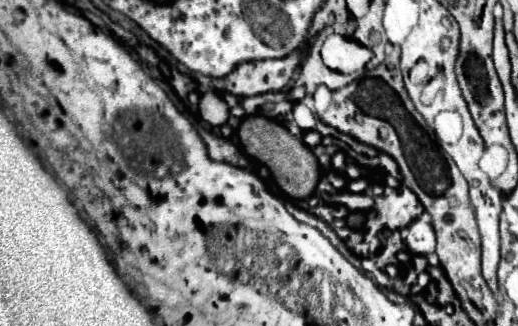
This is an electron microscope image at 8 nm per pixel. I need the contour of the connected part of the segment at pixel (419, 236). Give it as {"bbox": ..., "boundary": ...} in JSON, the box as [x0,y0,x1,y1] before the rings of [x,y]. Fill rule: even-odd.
{"bbox":[405,220,435,256],"boundary":[[[413,220],[407,226],[407,234],[405,234],[405,246],[411,254],[417,256],[429,256],[431,252],[435,252],[435,232],[433,226],[429,222],[423,220]]]}

